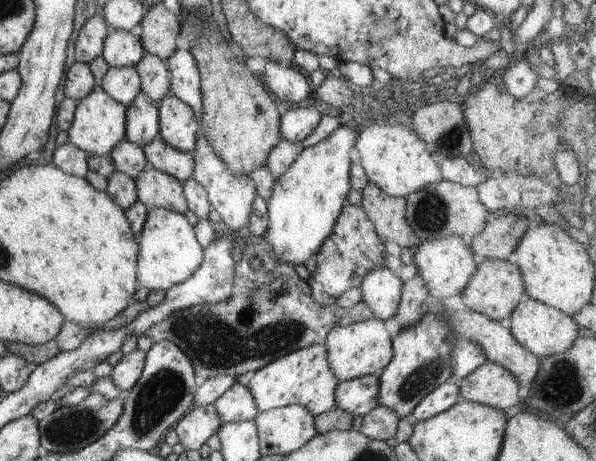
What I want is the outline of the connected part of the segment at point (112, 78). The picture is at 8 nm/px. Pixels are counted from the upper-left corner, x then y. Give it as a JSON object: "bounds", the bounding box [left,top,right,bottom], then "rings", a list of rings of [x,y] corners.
{"bounds":[99,66,142,106],"rings":[[[135,66],[127,68],[109,67],[99,84],[113,100],[127,106],[142,92],[140,89],[141,78]]]}

